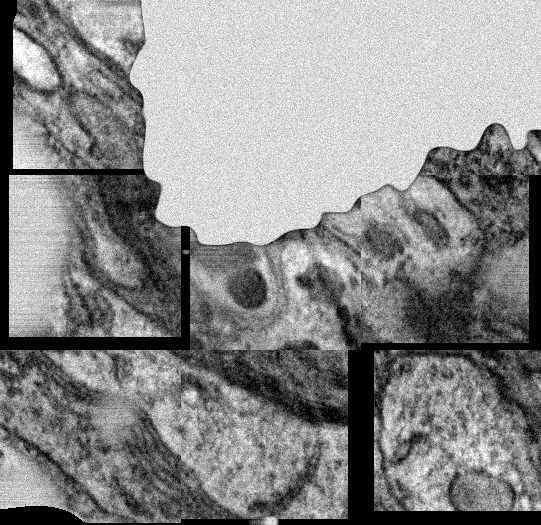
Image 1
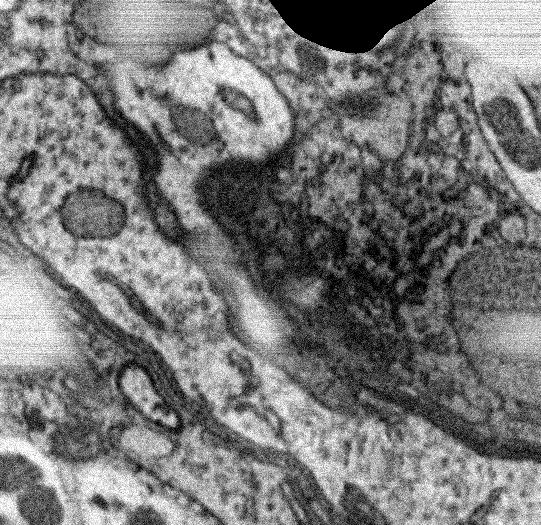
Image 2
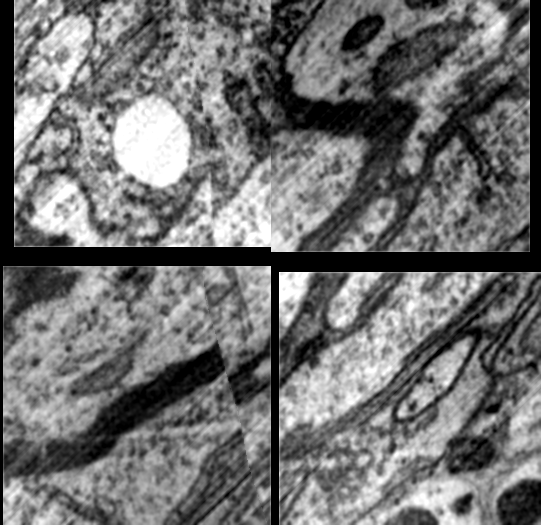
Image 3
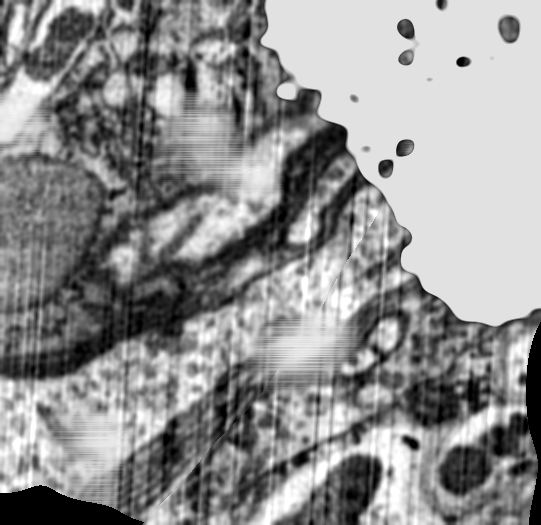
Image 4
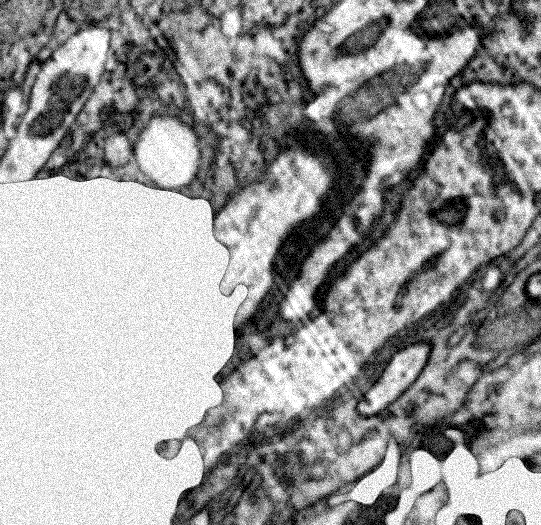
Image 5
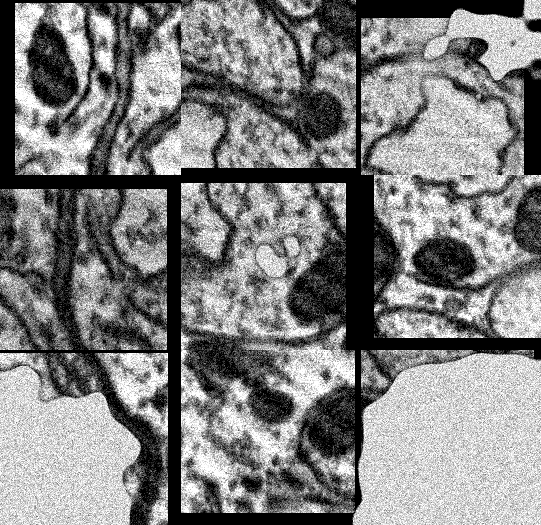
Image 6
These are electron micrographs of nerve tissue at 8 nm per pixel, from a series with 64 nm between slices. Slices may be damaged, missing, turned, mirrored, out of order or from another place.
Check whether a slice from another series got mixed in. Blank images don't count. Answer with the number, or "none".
6

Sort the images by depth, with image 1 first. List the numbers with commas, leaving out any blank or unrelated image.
1, 2, 4, 5, 3

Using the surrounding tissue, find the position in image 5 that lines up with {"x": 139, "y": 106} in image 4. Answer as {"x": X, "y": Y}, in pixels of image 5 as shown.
{"x": 142, "y": 164}

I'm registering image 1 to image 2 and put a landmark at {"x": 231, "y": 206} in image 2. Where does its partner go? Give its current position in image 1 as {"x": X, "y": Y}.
{"x": 414, "y": 319}

